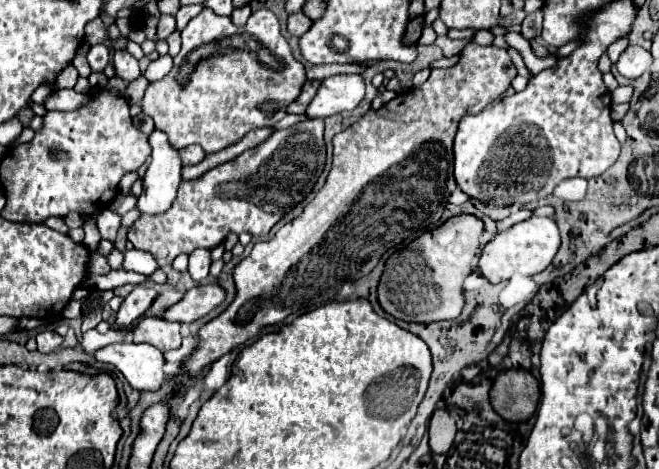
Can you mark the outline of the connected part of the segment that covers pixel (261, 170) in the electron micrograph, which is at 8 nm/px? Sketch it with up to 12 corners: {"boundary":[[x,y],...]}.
{"boundary":[[321,118],[181,182],[127,238],[163,268],[267,236],[323,166]]}

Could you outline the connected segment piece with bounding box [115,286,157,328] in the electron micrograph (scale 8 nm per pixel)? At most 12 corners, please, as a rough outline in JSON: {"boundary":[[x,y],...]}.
{"boundary":[[135,286],[117,312],[115,328],[129,326],[155,300],[153,288]]}

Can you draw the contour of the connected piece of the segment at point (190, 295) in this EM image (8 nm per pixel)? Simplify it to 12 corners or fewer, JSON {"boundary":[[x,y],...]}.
{"boundary":[[219,284],[195,286],[163,314],[193,322],[225,300]]}

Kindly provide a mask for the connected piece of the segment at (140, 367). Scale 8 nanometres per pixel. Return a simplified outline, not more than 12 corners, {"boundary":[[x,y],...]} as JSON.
{"boundary":[[147,344],[95,352],[137,390],[165,384],[165,356]]}

